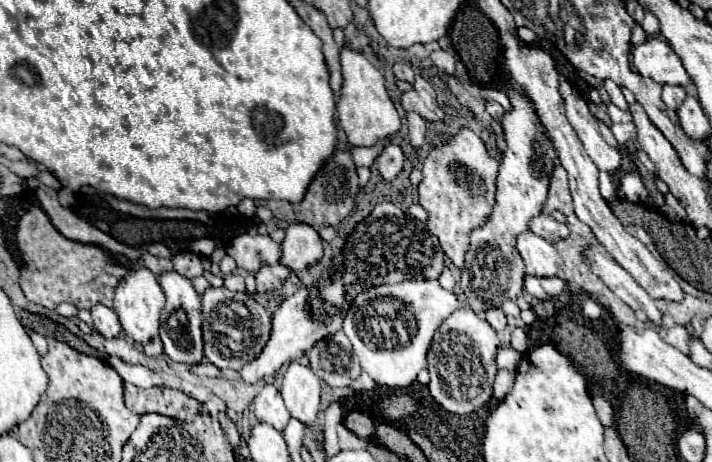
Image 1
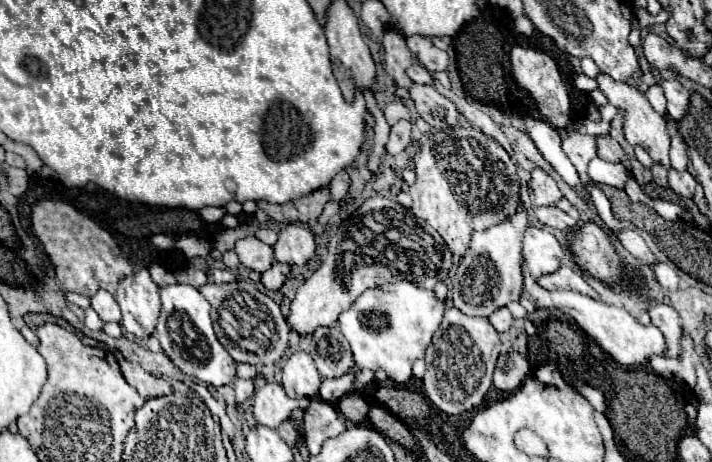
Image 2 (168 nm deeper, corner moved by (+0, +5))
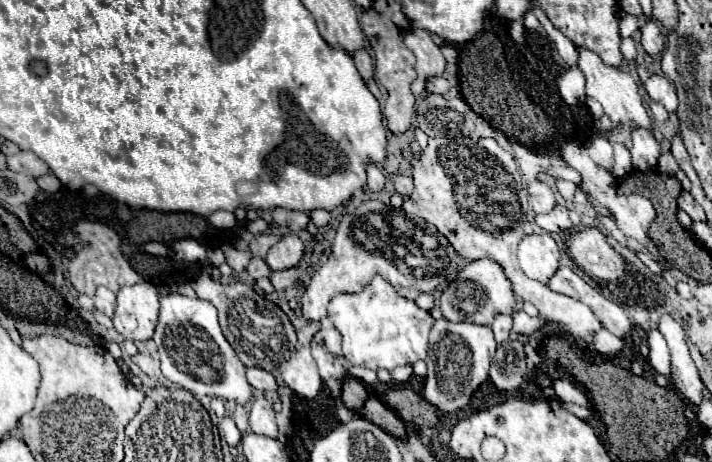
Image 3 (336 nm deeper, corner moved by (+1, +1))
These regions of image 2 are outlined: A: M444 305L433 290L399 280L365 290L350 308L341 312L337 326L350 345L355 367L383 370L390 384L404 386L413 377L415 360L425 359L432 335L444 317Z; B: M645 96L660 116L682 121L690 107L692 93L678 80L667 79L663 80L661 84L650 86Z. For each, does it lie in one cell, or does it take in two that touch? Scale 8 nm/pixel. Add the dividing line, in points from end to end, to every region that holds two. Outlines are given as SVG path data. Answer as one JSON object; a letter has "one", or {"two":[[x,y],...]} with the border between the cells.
{"A":"one","B":{"two":[[661,84],[662,93],[666,100],[666,115]]}}

